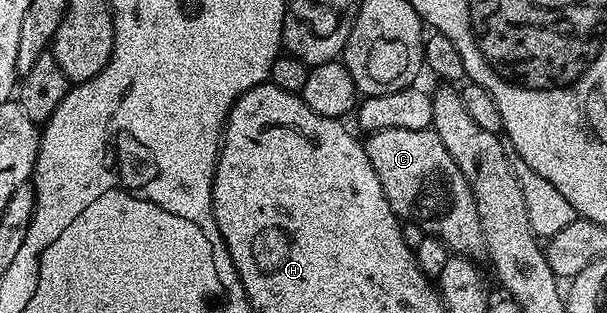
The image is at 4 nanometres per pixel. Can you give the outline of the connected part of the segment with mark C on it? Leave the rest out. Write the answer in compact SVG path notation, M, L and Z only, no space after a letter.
M381 129L370 132L366 138L362 144L369 157L369 165L373 165L373 173L377 173L377 181L381 181L381 189L385 189L385 197L393 213L402 222L419 225L427 237L439 239L448 249L460 255L471 257L476 254L474 251L484 250L481 217L477 217L477 201L473 197L473 189L469 189L465 173L461 173L457 161L449 157L449 149L445 149L435 130Z

